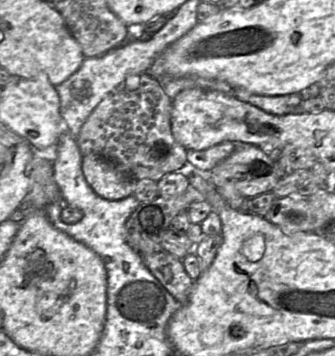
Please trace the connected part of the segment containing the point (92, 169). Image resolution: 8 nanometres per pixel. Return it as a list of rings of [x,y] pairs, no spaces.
[[[84,155],[82,172],[93,191],[104,199],[121,200],[133,195],[135,180],[106,158]]]

